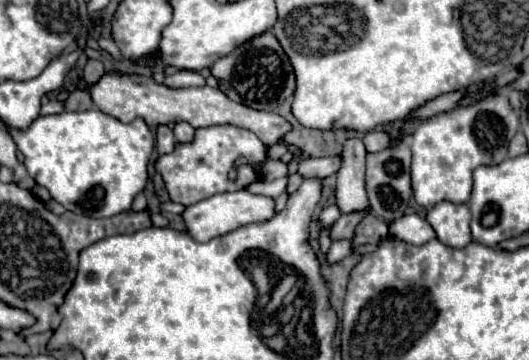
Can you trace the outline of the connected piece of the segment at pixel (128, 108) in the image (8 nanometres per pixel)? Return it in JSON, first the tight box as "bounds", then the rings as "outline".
{"bounds":[91,75,291,147],"outline":[[[103,75],[101,81],[91,89],[93,103],[107,115],[131,123],[135,117],[141,117],[149,127],[159,127],[159,125],[169,125],[169,123],[189,123],[195,129],[199,127],[209,127],[209,125],[235,125],[253,131],[267,147],[277,145],[289,131],[291,123],[285,121],[281,115],[271,113],[271,111],[255,111],[247,105],[239,105],[231,101],[225,93],[213,87],[199,87],[193,91],[187,89],[169,89],[161,83],[155,83],[151,77],[141,77],[141,75]]]}

